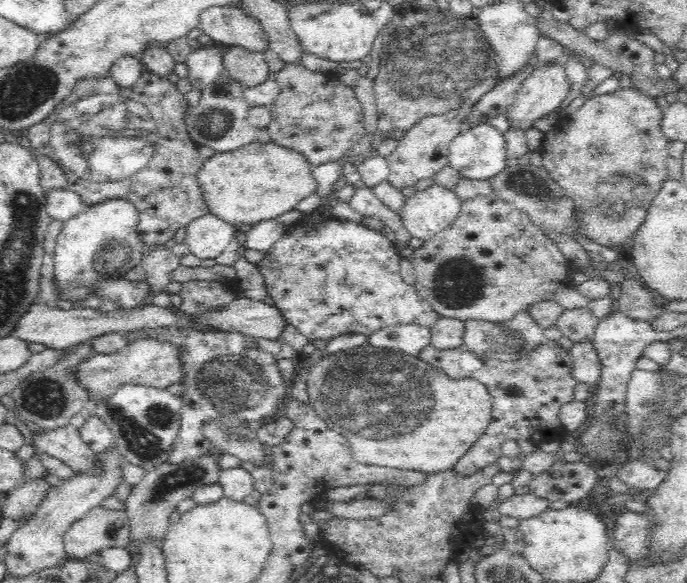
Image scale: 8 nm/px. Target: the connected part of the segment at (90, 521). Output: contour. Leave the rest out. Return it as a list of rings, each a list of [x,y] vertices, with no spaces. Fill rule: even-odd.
[[[101,506],[90,510],[81,520],[78,520],[66,534],[64,534],[64,549],[66,557],[85,560],[99,550],[108,547],[125,549],[129,542],[131,521],[126,510],[106,510]]]

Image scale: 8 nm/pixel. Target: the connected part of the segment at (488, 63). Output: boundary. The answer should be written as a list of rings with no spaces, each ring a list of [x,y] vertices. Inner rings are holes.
[[[440,8],[396,10],[396,14],[404,14],[402,28],[408,30],[398,28],[384,44],[373,91],[378,132],[401,139],[425,115],[444,114],[457,107],[463,91],[486,78],[497,57],[474,17],[456,16]]]

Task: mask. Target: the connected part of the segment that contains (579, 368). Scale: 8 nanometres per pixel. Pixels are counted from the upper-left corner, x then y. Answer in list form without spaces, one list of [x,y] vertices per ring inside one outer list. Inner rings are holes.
[[[576,342],[568,351],[572,355],[573,378],[580,383],[595,385],[601,378],[601,364],[593,342]]]

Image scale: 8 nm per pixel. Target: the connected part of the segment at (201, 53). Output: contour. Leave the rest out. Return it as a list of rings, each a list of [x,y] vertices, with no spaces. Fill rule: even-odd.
[[[200,45],[199,48],[192,50],[185,64],[192,88],[198,88],[200,91],[224,74],[222,52],[215,46]]]

